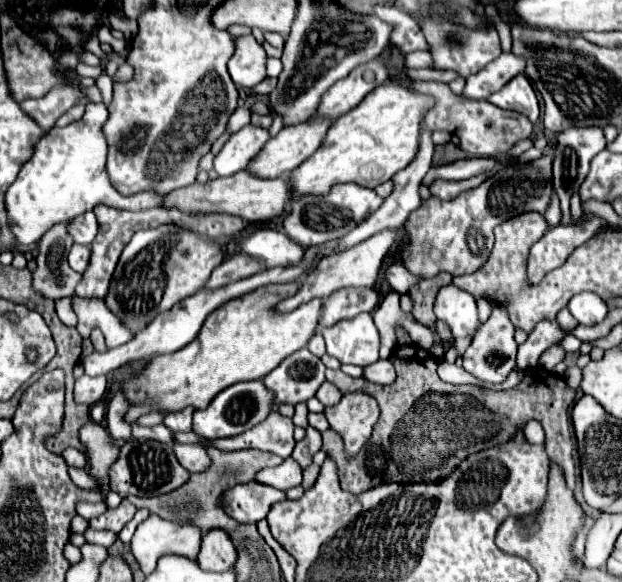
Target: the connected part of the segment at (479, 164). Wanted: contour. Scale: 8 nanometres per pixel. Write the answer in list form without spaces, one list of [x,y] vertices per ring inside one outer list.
[[[466,158],[466,160],[458,160],[454,164],[446,164],[446,166],[440,166],[440,168],[430,168],[430,172],[424,176],[422,182],[428,186],[436,178],[462,180],[462,178],[470,178],[470,176],[490,172],[494,166],[496,166],[494,158]]]

